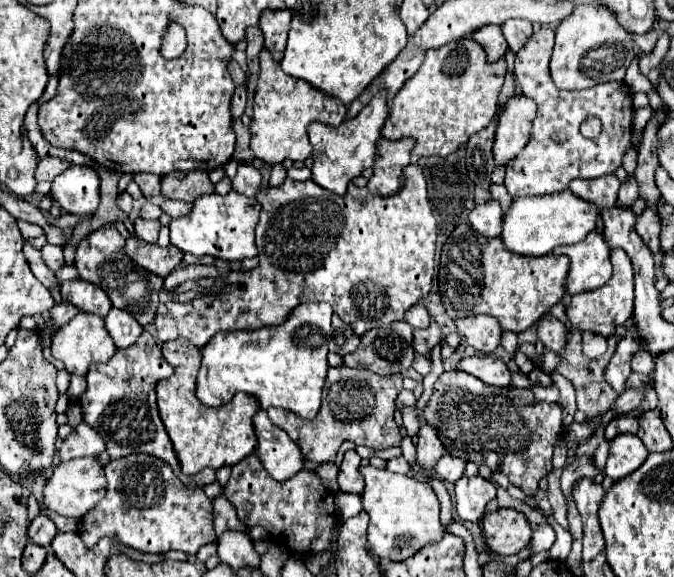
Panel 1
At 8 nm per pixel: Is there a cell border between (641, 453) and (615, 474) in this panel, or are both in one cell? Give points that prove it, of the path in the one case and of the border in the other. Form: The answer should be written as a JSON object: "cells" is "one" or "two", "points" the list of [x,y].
{"cells":"one","points":[[628,465]]}

